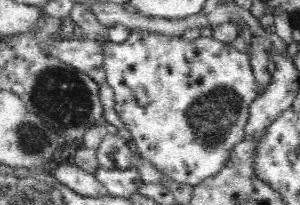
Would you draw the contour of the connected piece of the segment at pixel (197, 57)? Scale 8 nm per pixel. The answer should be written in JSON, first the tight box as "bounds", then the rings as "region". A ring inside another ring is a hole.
{"bounds":[103,29,259,187],"region":[[[131,29],[125,41],[121,43],[110,41],[107,45],[104,45],[103,60],[103,67],[105,68],[105,73],[107,73],[107,83],[114,90],[116,113],[132,133],[132,139],[136,142],[140,157],[152,163],[157,171],[160,171],[170,180],[193,187],[198,185],[201,180],[216,174],[227,161],[229,150],[246,137],[245,125],[249,119],[249,107],[259,93],[259,80],[256,79],[251,57],[248,56],[248,53],[241,52],[231,43],[219,42],[212,37],[205,38],[203,36],[192,41],[185,40],[182,37],[168,38],[167,41],[164,41],[164,38],[160,38],[160,34],[152,34],[146,30]]]}

